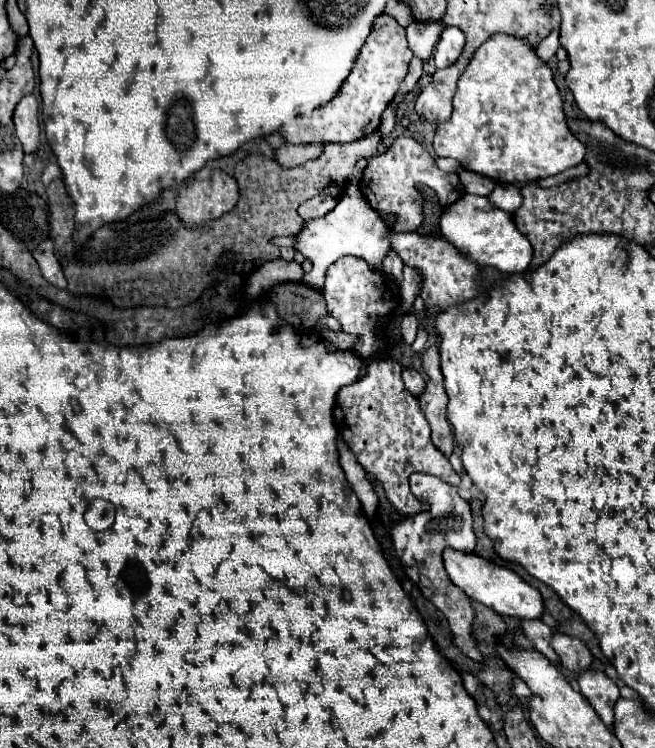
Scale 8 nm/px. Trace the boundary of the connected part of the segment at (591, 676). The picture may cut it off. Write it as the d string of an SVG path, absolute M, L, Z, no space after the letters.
M588 669L578 679L580 693L590 701L590 705L596 709L604 725L614 731L614 705L620 699L618 685L602 671Z

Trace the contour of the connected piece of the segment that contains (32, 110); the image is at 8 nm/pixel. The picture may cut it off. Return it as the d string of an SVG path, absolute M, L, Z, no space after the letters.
M34 95L20 99L14 111L14 125L18 139L24 145L24 153L34 153L40 145L40 121L38 121L38 101Z

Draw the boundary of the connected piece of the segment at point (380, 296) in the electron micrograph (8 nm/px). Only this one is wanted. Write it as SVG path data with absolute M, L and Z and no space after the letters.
M346 255L334 265L330 265L322 293L326 299L326 309L332 317L338 319L340 329L358 337L358 341L354 343L354 351L362 359L386 351L384 327L400 303L400 291L392 277L386 279L382 271L370 269L370 265L364 259Z

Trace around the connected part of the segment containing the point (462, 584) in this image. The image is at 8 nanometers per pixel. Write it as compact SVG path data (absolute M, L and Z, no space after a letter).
M446 549L444 553L444 565L450 581L460 587L470 599L486 605L488 609L496 611L504 617L516 617L516 619L542 619L544 615L544 601L542 595L530 587L526 581L522 581L512 569L500 567L484 557L470 557L468 553L458 553L454 549Z

